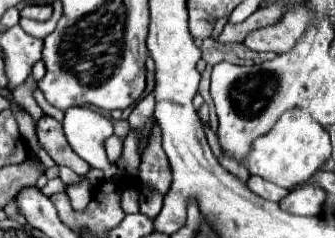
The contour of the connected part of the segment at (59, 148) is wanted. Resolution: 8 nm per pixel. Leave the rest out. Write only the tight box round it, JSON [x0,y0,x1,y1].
[37,117,91,175]

